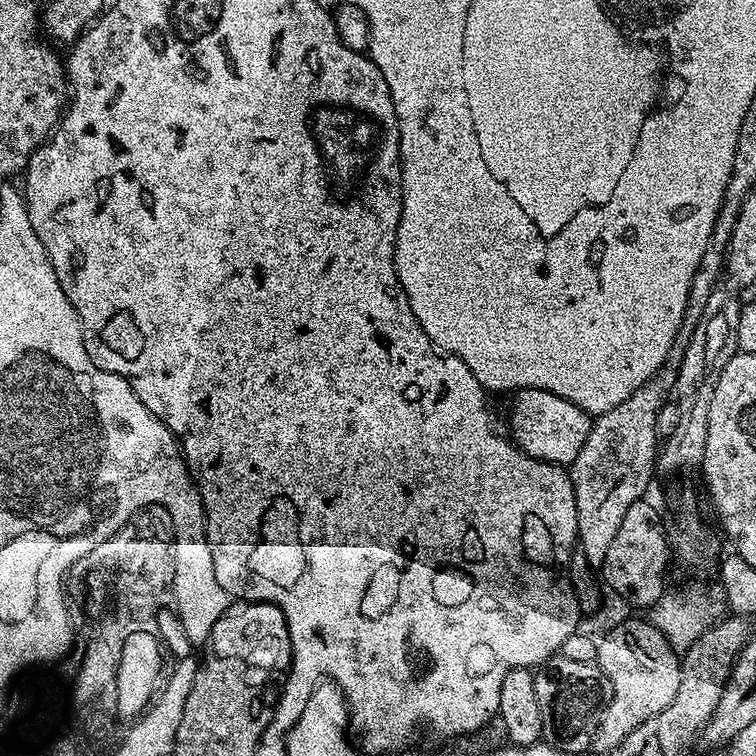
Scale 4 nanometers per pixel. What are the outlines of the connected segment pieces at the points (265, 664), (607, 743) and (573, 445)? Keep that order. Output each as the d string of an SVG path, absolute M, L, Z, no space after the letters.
M261 600L255 602L232 602L228 609L214 622L207 643L212 644L211 655L234 660L249 669L261 668L264 672L287 669L292 662L292 643L288 623L282 610Z
M629 618L599 637L596 645L596 663L610 678L612 701L606 706L592 739L593 753L607 754L626 742L633 730L638 730L646 718L654 718L678 694L681 657L671 641L647 619Z
M521 388L511 400L512 409L508 412L508 424L512 427L510 436L516 447L521 448L527 456L532 456L535 460L571 466L590 435L593 417L578 406L574 406L574 402L566 402L566 398L550 394L550 390Z

